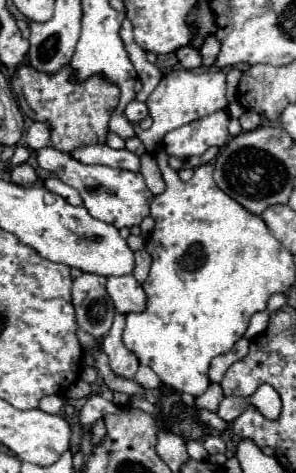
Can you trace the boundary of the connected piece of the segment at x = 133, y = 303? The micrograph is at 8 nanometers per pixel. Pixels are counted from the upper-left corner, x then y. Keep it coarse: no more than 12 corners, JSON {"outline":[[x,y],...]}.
{"outline":[[131,273],[107,279],[123,315],[145,311],[145,291]]}

